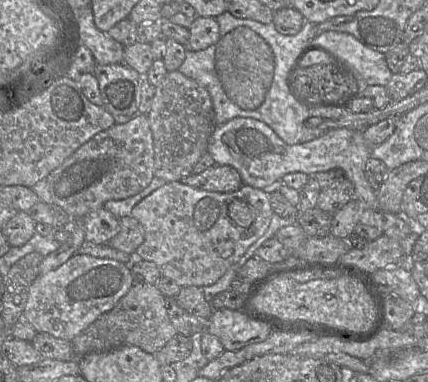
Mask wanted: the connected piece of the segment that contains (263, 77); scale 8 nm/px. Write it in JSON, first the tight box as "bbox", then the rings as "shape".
{"bbox":[216,26,271,110],"shape":[[[238,26],[217,41],[216,73],[228,98],[243,110],[258,108],[265,99],[271,77],[270,45],[255,31]]]}

